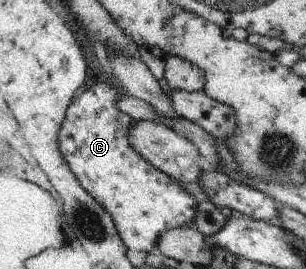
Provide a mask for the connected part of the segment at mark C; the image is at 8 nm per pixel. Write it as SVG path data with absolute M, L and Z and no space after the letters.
M114 79L109 83L97 83L89 90L82 90L83 93L71 104L63 124L61 147L70 162L71 169L82 181L83 187L111 212L111 217L115 217L115 221L119 221L118 234L127 249L148 252L156 249L159 237L166 229L194 225L196 202L172 177L152 166L133 149L131 129L135 125L135 119L119 109L118 101L122 99L120 91L121 88L116 85Z

